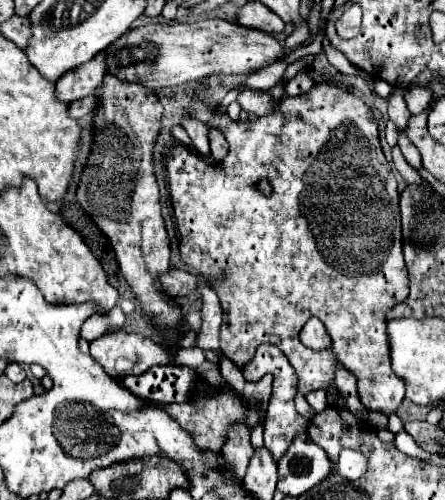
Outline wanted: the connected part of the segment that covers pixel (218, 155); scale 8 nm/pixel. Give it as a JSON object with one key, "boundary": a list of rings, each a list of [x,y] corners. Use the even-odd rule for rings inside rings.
{"boundary":[[[212,127],[210,129],[210,155],[216,159],[216,161],[222,161],[228,153],[228,143],[226,143],[226,137],[222,135],[220,129]]]}

